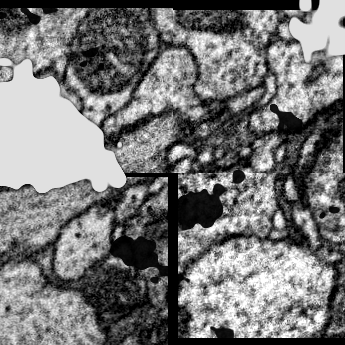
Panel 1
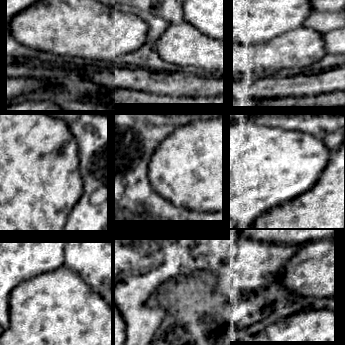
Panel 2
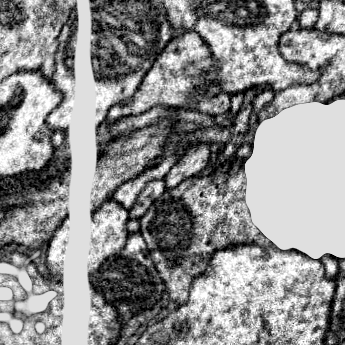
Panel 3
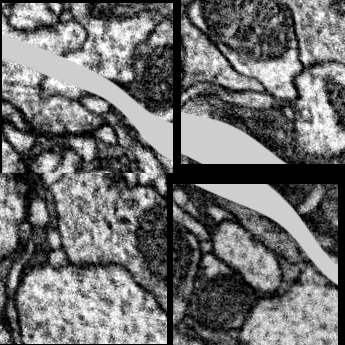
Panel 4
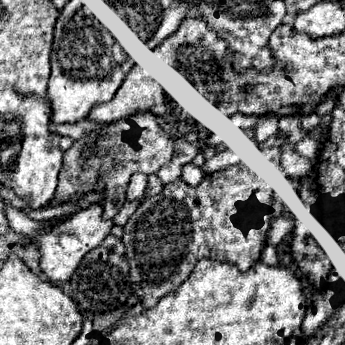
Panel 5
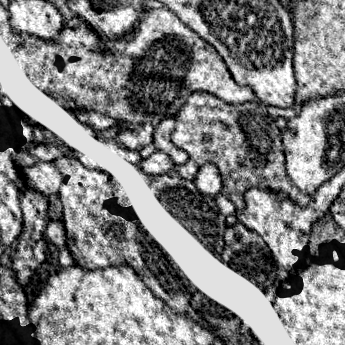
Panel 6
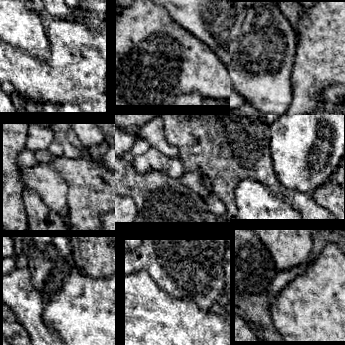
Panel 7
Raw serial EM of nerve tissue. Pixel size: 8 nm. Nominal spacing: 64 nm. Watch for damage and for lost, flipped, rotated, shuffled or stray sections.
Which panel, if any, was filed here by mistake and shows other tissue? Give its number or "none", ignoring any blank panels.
2

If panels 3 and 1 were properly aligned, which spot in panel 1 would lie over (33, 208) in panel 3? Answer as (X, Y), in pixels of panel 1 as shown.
(39, 212)

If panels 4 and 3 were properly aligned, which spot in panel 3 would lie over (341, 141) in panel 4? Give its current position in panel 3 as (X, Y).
(5, 165)

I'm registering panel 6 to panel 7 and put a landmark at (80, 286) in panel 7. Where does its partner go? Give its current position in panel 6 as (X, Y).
(72, 284)

